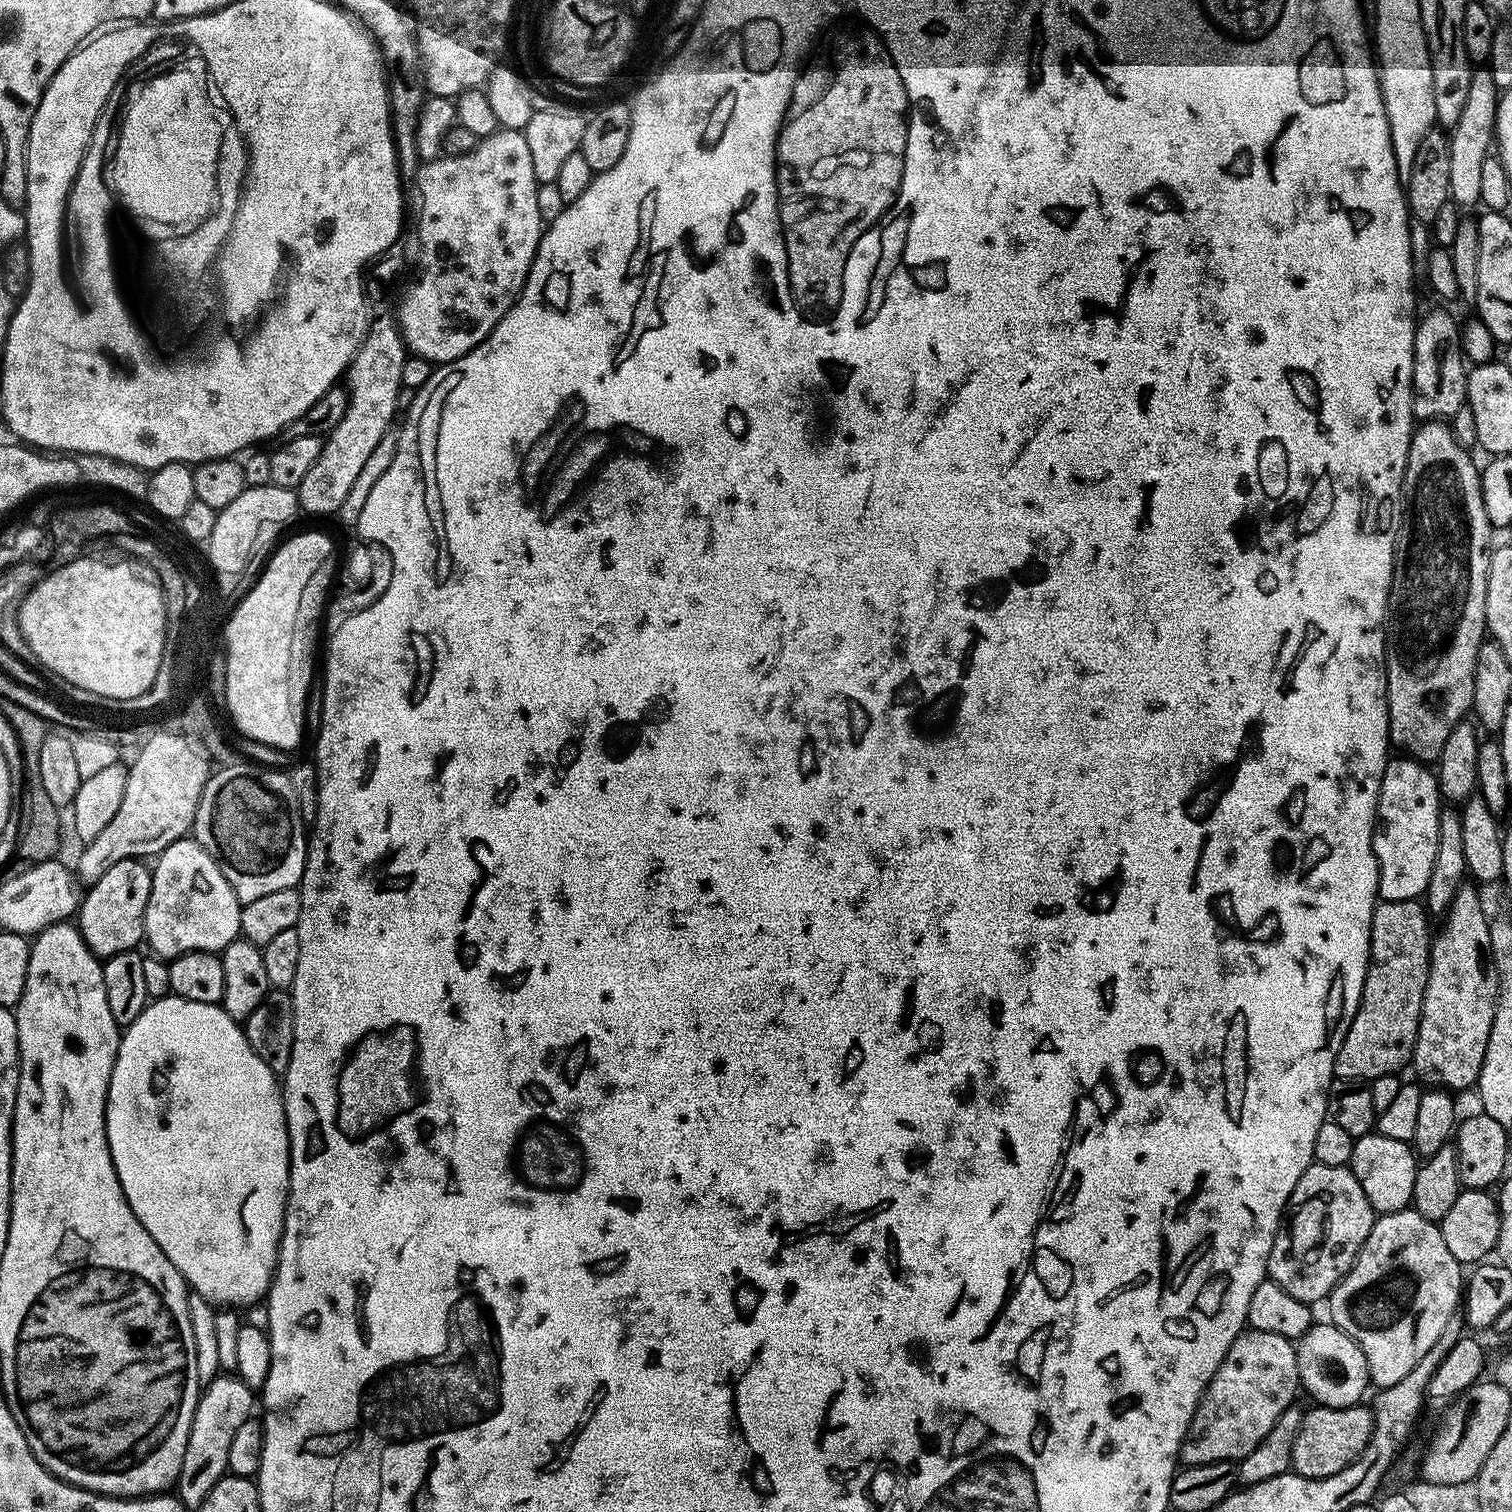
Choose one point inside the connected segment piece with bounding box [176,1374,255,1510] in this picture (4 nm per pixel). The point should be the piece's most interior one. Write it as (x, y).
(225, 1404)

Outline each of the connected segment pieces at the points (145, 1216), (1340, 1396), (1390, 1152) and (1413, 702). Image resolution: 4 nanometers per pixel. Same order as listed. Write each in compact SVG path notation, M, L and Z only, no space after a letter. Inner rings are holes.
M175 994L162 996L145 1004L138 1014L138 1018L134 1018L134 1022L123 1029L120 1038L114 1070L108 1087L106 1130L108 1131L108 1145L110 1146L112 1161L116 1167L124 1197L128 1199L128 1205L134 1210L134 1214L142 1222L144 1229L158 1242L158 1246L166 1254L166 1258L170 1258L170 1262L174 1262L174 1266L184 1276L184 1283L188 1285L189 1289L202 1294L202 1298L209 1300L213 1306L237 1306L236 1304L252 1304L255 1300L263 1301L268 1295L268 1287L272 1284L272 1275L276 1272L276 1258L280 1255L280 1235L284 1229L284 1209L288 1206L288 1174L292 1171L292 1151L288 1145L288 1119L284 1113L284 1097L281 1085L278 1083L277 1073L272 1072L270 1066L266 1066L266 1062L262 1062L262 1058L258 1058L258 1054L254 1054L243 1027L238 1021L232 1018L220 1004L190 1002L186 998Z
M1331 1322L1313 1323L1312 1327L1295 1341L1296 1361L1300 1375L1300 1388L1313 1396L1317 1405L1326 1408L1351 1408L1359 1405L1364 1391L1370 1388L1366 1358L1354 1342Z
M1379 1134L1359 1137L1354 1146L1350 1167L1358 1178L1373 1212L1402 1212L1411 1205L1418 1156L1405 1141L1386 1138Z
M1424 422L1413 431L1412 441L1408 447L1408 461L1406 462L1406 470L1404 471L1404 514L1400 531L1396 537L1396 563L1392 566L1392 593L1388 595L1388 614L1386 617L1386 631L1384 634L1384 669L1386 670L1386 678L1388 679L1388 734L1393 745L1396 744L1401 748L1401 753L1407 754L1411 759L1419 760L1421 762L1432 762L1437 759L1442 750L1442 746L1446 746L1446 738L1450 738L1450 734L1456 729L1456 725L1465 719L1464 715L1469 715L1472 707L1472 699L1474 698L1474 666L1478 658L1478 650L1480 645L1486 640L1486 625L1484 622L1484 611L1486 610L1486 590L1488 589L1488 558L1490 555L1490 547L1488 543L1492 540L1494 529L1492 523L1486 518L1486 506L1482 502L1482 486L1480 485L1481 469L1476 468L1476 464L1472 461L1472 456L1467 452L1465 445L1456 439L1451 427L1444 422Z

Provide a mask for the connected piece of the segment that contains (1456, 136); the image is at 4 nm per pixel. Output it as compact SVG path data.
M1486 68L1473 71L1470 90L1462 116L1452 128L1449 144L1451 146L1450 158L1450 192L1449 197L1455 201L1457 207L1467 210L1476 206L1480 201L1482 164L1490 154L1494 140L1496 108L1499 104L1499 93L1494 86L1494 78Z

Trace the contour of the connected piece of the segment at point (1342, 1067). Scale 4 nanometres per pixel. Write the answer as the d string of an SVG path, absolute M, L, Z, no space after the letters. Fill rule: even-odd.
M1380 900L1372 911L1372 951L1360 1008L1348 1027L1346 1038L1336 1055L1335 1075L1341 1080L1371 1082L1379 1076L1399 1073L1399 1068L1409 1067L1412 1052L1416 1049L1416 1035L1420 1025L1420 1011L1428 981L1430 959L1429 913L1420 900Z

